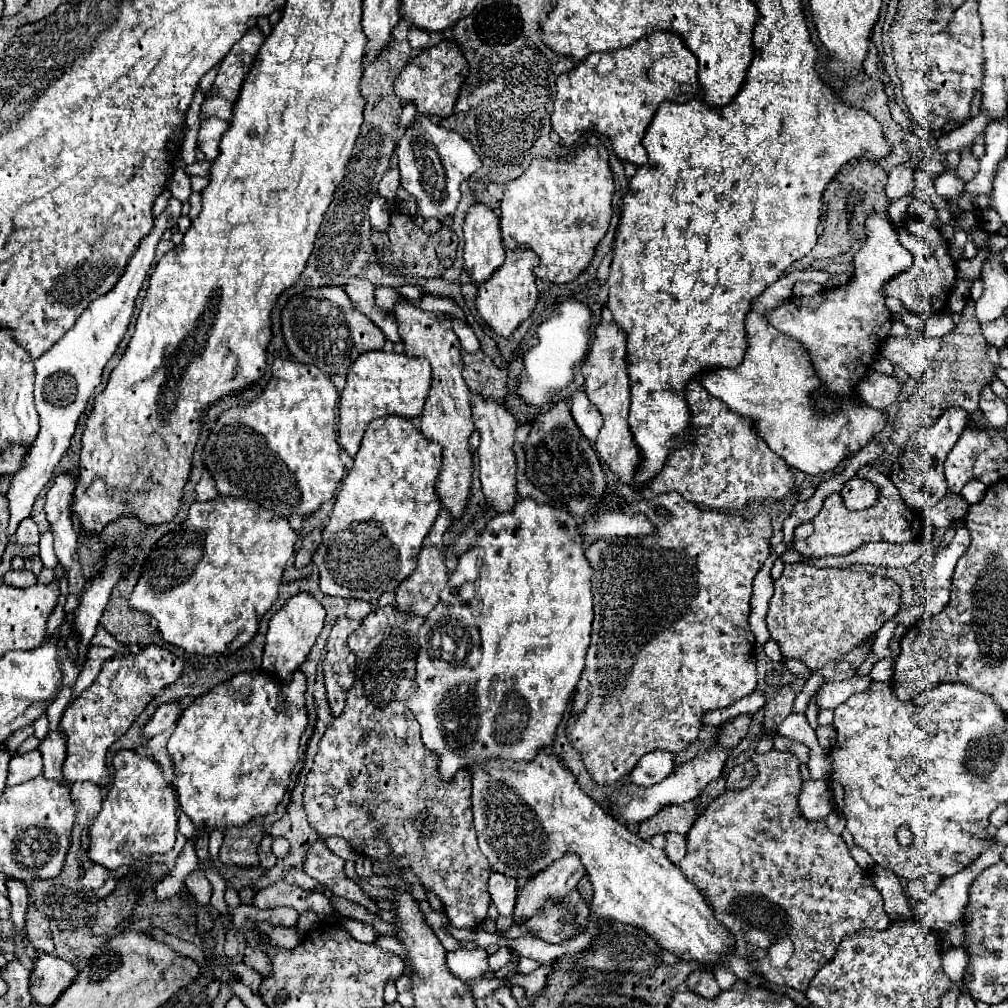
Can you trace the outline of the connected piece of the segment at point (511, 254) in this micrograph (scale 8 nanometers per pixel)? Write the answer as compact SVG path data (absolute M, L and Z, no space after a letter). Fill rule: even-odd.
M518 249L518 251L506 251L506 261L494 277L490 277L488 285L478 287L478 299L476 309L478 315L492 327L492 331L500 337L512 337L514 329L524 323L530 313L536 307L538 301L538 289L536 289L536 277L534 267L540 263L538 255L530 249Z

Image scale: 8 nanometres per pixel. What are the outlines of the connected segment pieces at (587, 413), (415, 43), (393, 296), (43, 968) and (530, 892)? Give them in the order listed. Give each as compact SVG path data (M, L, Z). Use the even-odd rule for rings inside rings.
M576 391L572 401L570 401L570 413L576 421L576 425L580 427L582 435L588 441L596 441L596 435L602 427L602 415L600 411L590 403L590 399L586 397L584 391Z
M410 27L410 33L408 33L408 43L412 49L420 49L428 43L430 39L430 33L424 31L424 29L418 29L418 27Z
M378 287L376 289L376 305L380 309L386 309L390 311L398 301L402 301L404 297L396 291L396 289L386 289L386 287Z
M40 953L34 961L34 981L32 981L32 997L42 1007L52 1007L56 999L74 983L78 977L78 969L62 961L56 955Z
M566 853L558 861L554 861L548 869L528 879L526 885L518 891L516 913L514 917L526 921L532 917L546 899L560 901L566 893L570 893L576 883L586 875L586 869L576 853Z

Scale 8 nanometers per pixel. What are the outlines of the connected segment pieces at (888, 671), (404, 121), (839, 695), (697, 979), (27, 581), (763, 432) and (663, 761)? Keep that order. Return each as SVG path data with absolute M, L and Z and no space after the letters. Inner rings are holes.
M886 657L886 659L880 659L874 663L870 677L872 677L872 681L890 681L892 673L894 673L894 659Z
M411 103L404 104L399 119L399 125L405 129L410 127L410 123L412 123L415 119L416 112L417 111L414 105Z
M848 677L834 683L824 683L816 693L816 701L820 709L836 709L842 705L852 693L860 693L870 687L870 677Z
M702 969L692 971L692 973L688 975L686 987L688 987L690 991L698 993L698 995L704 997L704 999L714 999L714 997L720 993L720 987L718 987L714 975L708 973L708 971L702 971Z
M22 569L22 571L8 571L4 575L4 583L6 585L12 585L12 587L30 587L36 583L36 575L28 569Z
M795 271L784 275L774 285L770 285L758 299L746 317L748 331L748 351L738 369L714 369L702 373L700 381L706 391L724 401L734 413L750 419L758 437L778 453L786 465L796 467L806 475L820 475L838 467L846 457L856 455L870 439L874 439L886 425L888 415L884 411L868 407L858 395L840 397L840 409L818 411L814 393L822 393L824 385L818 379L812 359L804 345L778 329L774 329L766 315L782 301L792 297L792 283L796 281L816 281L822 287L828 285L832 274L826 271Z
M654 751L646 753L638 761L638 765L630 773L630 781L634 785L656 785L658 781L666 779L674 769L674 753L670 751Z

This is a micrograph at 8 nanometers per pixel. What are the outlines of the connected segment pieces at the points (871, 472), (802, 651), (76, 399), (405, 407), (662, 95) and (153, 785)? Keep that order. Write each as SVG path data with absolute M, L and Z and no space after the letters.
M872 465L860 467L856 473L860 479L870 481L878 487L878 499L872 507L862 509L862 511L848 511L842 495L840 493L832 493L830 497L826 497L822 511L814 517L812 525L814 525L814 533L806 539L794 541L794 549L804 555L804 557L830 557L830 555L848 555L852 551L856 551L860 545L868 543L868 541L888 541L888 543L906 543L906 541L914 541L920 539L922 535L922 525L926 525L926 521L922 519L920 513L914 513L910 509L906 509L906 505L902 503L902 497L896 489L896 485L882 475L878 469L874 469Z
M786 563L780 579L774 583L774 595L766 615L770 637L780 645L782 661L798 659L808 669L822 669L826 663L836 661L846 649L854 651L864 639L878 633L878 629L900 611L900 587L896 581L870 573L866 569L834 569L816 567L808 563Z
M170 199L168 207L160 217L154 219L154 233L150 237L142 239L142 245L138 247L138 253L130 259L130 265L126 267L124 277L118 281L118 285L98 297L94 303L88 305L88 309L76 319L76 325L64 333L60 341L56 341L42 357L34 361L36 369L36 383L34 383L34 395L36 395L36 411L40 415L40 433L34 441L34 449L30 449L28 457L22 461L22 467L12 475L10 489L6 493L8 499L8 539L12 541L16 535L18 525L32 515L32 505L38 497L38 493L46 487L50 481L54 467L70 447L70 439L76 431L76 423L80 415L86 411L88 399L94 395L94 389L102 381L102 371L106 363L116 353L120 341L126 335L126 329L130 325L130 317L134 311L134 301L142 289L142 283L150 271L156 245L162 239L162 233L170 227L174 227L180 219L180 207L182 203L178 199Z
M386 351L362 353L354 361L346 377L346 387L340 391L338 441L344 447L344 451L350 457L354 457L360 449L360 441L368 423L378 417L386 417L386 415L398 415L406 419L420 417L424 401L430 391L430 383L432 383L432 369L424 357L408 357L408 355L386 353Z
M652 33L630 47L612 51L612 55L611 52L594 53L570 73L558 77L552 129L566 147L570 147L582 131L600 131L610 137L612 151L620 161L644 165L646 151L642 149L642 137L658 105L662 101L686 103L696 99L702 91L696 71L696 57L674 33Z
M120 749L114 755L114 785L108 791L102 811L90 829L90 859L110 871L130 867L134 861L150 855L164 855L174 847L178 833L176 791L164 777L162 767L132 749Z

